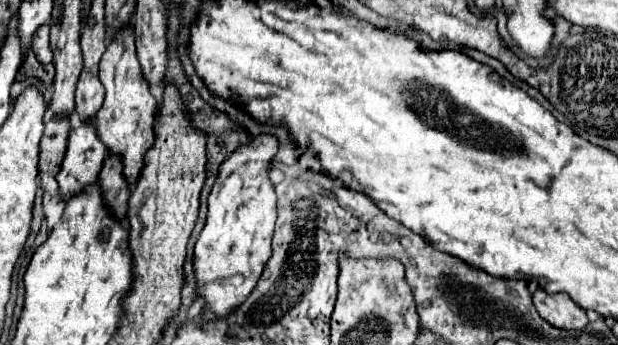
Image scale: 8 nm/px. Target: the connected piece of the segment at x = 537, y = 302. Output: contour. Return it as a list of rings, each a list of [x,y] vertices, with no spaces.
[[[537,289],[533,293],[533,305],[537,313],[559,329],[583,329],[587,325],[587,315],[583,309],[579,309],[569,295],[555,293],[549,295],[543,289]]]

